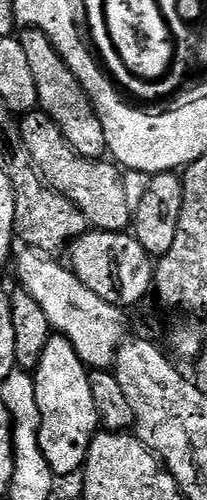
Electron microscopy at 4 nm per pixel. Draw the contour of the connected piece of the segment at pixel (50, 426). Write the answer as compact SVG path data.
M52 334L33 377L37 404L40 406L41 454L56 477L71 476L74 472L76 475L87 461L91 439L101 428L97 406L93 402L93 390L89 390L91 372L65 336Z

